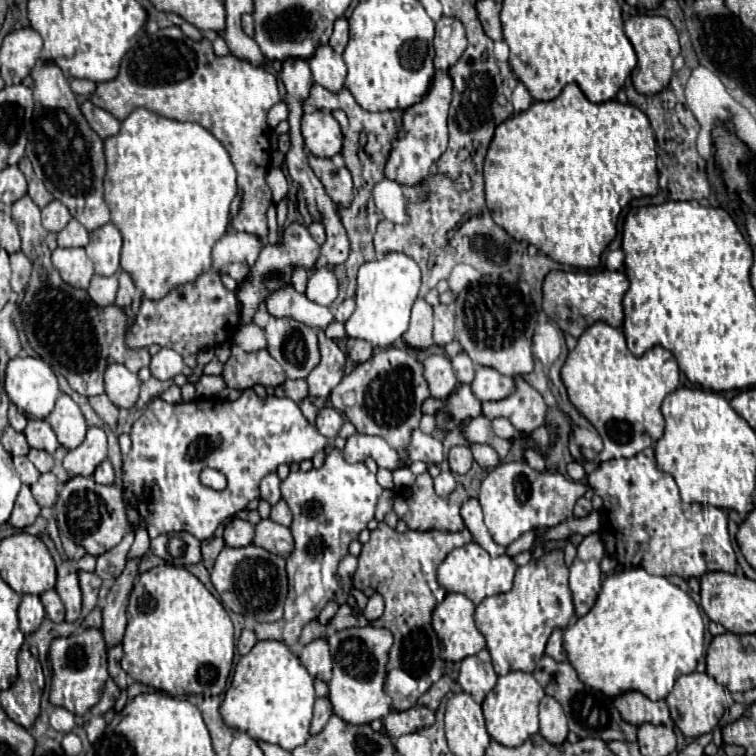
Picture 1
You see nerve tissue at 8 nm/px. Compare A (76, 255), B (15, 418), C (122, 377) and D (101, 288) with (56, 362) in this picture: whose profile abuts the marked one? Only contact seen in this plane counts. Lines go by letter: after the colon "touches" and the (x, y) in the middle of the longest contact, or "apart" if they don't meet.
A: touches (61, 276)
B: apart
C: touches (112, 364)
D: touches (95, 302)

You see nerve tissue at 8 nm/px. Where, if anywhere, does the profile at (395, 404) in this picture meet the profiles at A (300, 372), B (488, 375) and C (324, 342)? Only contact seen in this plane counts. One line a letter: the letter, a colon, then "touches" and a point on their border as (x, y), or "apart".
A: apart
B: apart
C: touches (335, 386)

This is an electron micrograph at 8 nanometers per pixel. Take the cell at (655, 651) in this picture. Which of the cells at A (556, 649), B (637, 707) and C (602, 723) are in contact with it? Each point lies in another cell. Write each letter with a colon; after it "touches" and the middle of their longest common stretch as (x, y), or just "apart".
A: touches (563, 645)
B: touches (642, 693)
C: touches (586, 684)

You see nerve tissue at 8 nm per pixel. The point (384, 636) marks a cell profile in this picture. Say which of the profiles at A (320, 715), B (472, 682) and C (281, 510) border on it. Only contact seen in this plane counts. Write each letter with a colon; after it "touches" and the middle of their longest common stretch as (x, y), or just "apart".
A: touches (330, 705)
B: apart
C: apart

